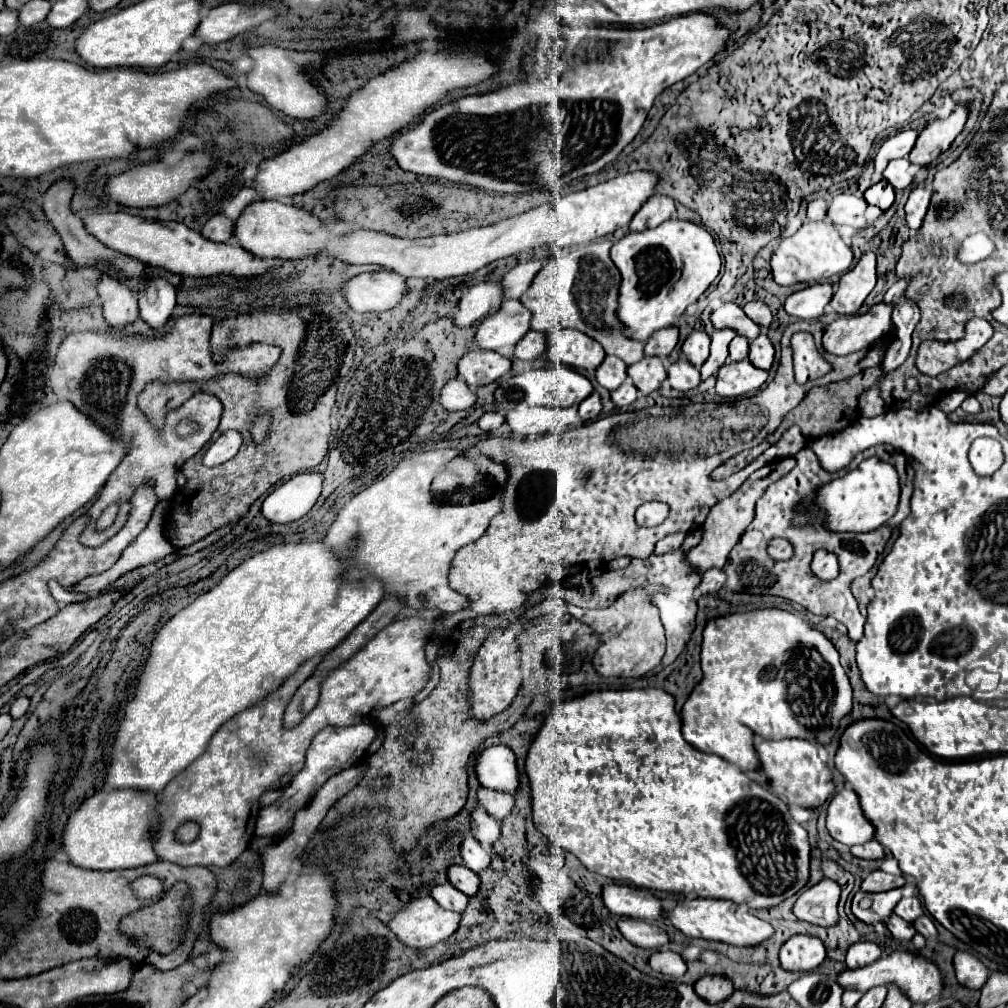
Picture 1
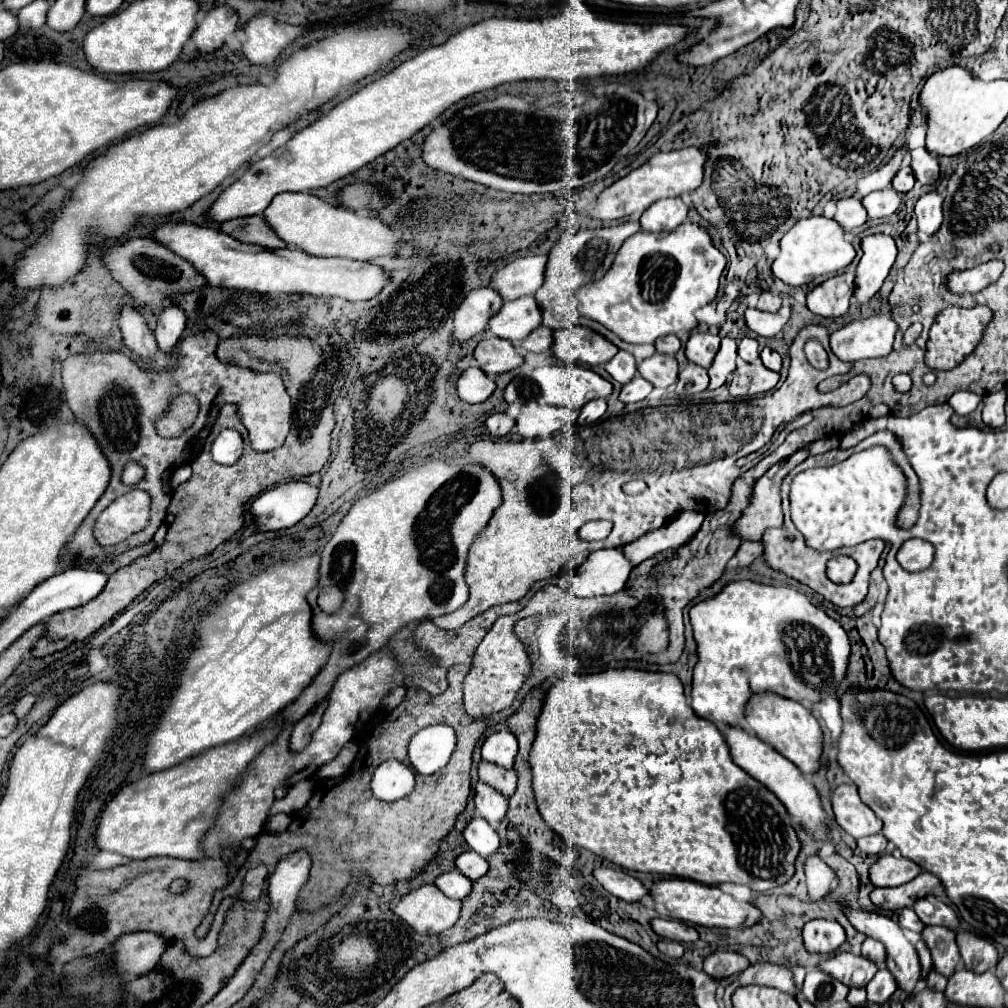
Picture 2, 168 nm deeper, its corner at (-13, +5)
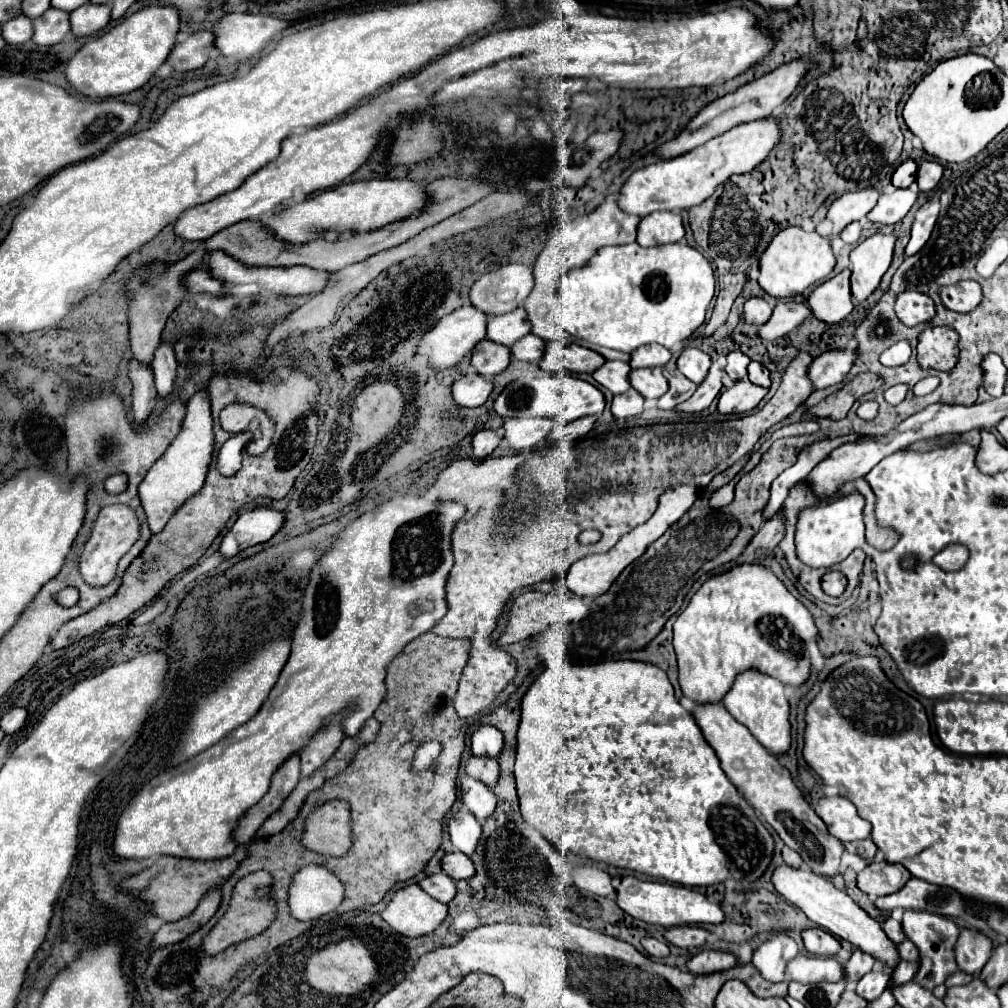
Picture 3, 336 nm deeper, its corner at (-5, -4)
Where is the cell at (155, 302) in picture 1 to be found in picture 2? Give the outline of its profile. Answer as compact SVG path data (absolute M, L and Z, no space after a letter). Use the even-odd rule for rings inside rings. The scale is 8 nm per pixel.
M168 305L166 309L162 309L158 317L158 327L154 331L158 347L162 351L172 351L172 347L178 343L184 331L184 325L186 325L186 315L178 305Z

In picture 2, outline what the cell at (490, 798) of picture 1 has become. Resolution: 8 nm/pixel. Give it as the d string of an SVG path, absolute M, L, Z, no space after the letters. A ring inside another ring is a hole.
M486 761L480 763L478 777L482 783L492 785L498 793L502 793L508 799L514 795L516 787L518 787L518 777L516 777L514 769L500 769L500 767L486 763Z

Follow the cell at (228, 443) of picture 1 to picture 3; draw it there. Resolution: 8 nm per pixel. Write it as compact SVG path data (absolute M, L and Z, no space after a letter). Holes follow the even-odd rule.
M234 434L222 444L218 452L218 470L222 476L232 476L240 470L244 446L246 446L246 440L242 440L240 434Z

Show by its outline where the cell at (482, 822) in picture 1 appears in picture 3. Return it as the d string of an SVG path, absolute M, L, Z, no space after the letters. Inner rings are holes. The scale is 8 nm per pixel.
M466 776L462 780L460 790L462 790L462 802L470 808L470 812L476 816L478 822L484 822L496 808L496 796L484 782Z

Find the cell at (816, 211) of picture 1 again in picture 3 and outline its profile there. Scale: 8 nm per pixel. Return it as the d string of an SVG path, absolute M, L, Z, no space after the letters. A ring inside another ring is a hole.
M852 222L844 228L844 232L840 234L840 238L846 242L846 244L856 244L860 240L860 234L862 234L862 226L860 222Z

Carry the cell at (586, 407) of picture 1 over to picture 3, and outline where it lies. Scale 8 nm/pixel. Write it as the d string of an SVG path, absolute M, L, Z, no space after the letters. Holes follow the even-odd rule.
M584 416L580 420L574 420L570 424L554 424L554 430L550 432L550 440L556 440L556 442L572 442L572 440L578 440L582 436L586 436L592 426L594 426L596 418L594 416Z

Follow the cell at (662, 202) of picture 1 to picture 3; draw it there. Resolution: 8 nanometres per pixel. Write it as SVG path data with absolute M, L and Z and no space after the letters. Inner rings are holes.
M656 212L648 214L640 222L638 244L640 246L658 246L658 244L674 244L684 238L682 218L676 212Z

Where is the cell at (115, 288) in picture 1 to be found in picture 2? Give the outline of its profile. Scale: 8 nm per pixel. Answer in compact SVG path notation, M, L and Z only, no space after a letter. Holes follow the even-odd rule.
M124 305L120 311L120 317L118 317L118 325L120 325L126 347L130 347L134 353L138 353L144 361L152 361L158 345L156 345L152 331L146 325L146 319L144 319L140 307Z

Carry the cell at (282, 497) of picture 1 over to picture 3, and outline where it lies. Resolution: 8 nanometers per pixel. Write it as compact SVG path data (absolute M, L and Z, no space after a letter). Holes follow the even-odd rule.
M254 508L242 512L234 526L224 534L218 554L222 560L236 556L238 552L268 542L284 524L284 514L270 508Z

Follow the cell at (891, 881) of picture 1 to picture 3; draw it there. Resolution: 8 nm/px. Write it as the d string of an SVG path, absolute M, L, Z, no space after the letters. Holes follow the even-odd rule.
M868 864L860 874L858 874L858 888L866 892L872 898L886 896L898 892L912 874L902 866L902 864Z

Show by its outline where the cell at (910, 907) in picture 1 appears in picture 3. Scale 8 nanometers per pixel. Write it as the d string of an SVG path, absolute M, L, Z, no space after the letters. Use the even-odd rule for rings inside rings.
M906 910L904 918L902 918L902 928L908 940L912 940L920 952L920 966L918 972L914 976L914 980L926 988L926 990L934 990L936 986L944 984L948 976L952 976L958 966L956 966L956 956L954 956L954 946L958 940L958 926L946 918L946 916L938 916L938 914L930 914L930 912L916 912L916 910Z

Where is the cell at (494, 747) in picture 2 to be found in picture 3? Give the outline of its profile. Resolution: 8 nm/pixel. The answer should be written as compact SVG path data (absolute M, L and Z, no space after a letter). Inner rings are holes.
M480 726L472 734L472 754L474 756L498 756L504 746L504 736L494 726Z

